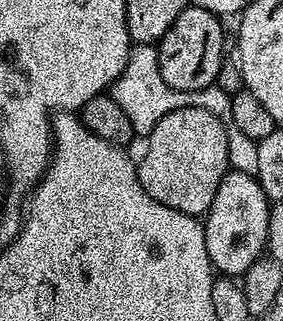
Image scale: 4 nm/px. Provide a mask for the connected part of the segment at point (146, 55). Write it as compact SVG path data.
M140 44L129 53L128 62L122 68L120 74L112 81L110 93L114 104L122 107L122 112L126 112L126 117L130 119L132 133L136 136L146 136L166 116L166 112L174 112L178 108L206 108L223 126L228 127L228 165L238 172L248 173L256 176L258 172L258 148L250 136L245 136L243 132L238 132L238 128L231 126L230 104L232 95L221 90L219 86L213 84L204 90L175 90L162 80L162 72L158 64L156 46L152 44Z

